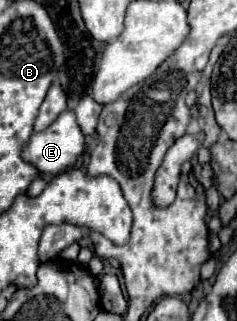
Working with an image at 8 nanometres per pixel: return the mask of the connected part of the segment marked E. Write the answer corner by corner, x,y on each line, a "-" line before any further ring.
63,111
59,119
45,131
33,133
21,155
39,173
59,175
73,167
83,153
83,133
73,111

